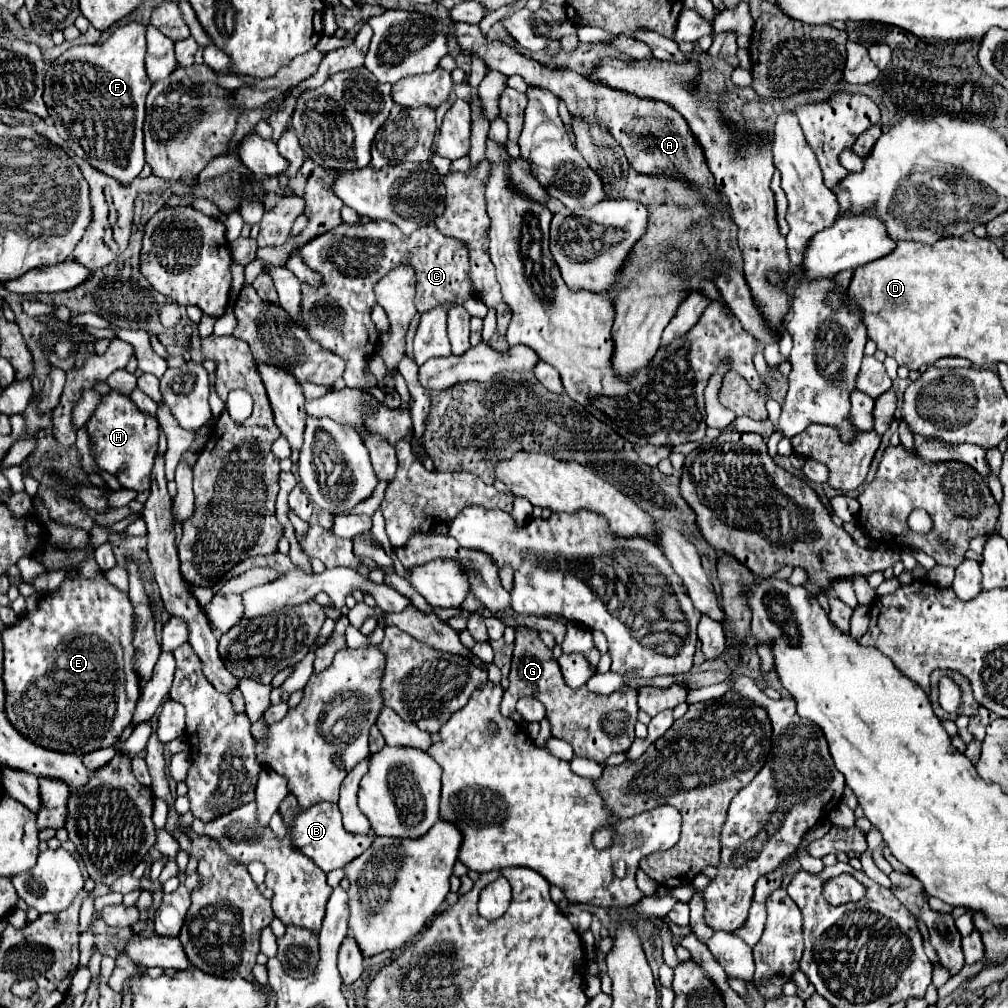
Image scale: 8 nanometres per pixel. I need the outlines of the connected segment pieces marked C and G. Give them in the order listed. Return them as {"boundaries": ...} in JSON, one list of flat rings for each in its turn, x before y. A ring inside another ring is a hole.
{"boundaries":[[[360,221,354,225,342,223,336,229,310,239,304,247,300,247,298,255,312,271,322,275,322,283,316,287,302,283,302,327,312,341,346,361,344,381,348,387,362,387,368,383,366,355,376,353,376,341,380,339,380,333,370,319,370,309,376,303,372,287,394,265,414,257,414,303,420,313,432,309,434,305,444,305,448,309,450,305,464,303,474,295,466,245,444,235,436,225,424,225,412,235,404,235,388,221]],[[516,627,514,657,510,667,510,687,504,693,500,711,504,717,514,715,516,701,524,695,538,697,546,707,546,719,552,727,552,737,558,737,572,745,576,757,594,759,604,765,604,761,618,751,628,751,634,741,634,723,638,715,636,689,618,691,612,695,596,695,584,689,584,697,578,697,576,689,570,689,560,677,560,667,552,657,552,651,542,643,540,633,530,627],[602,721,602,727,600,727]]]}

